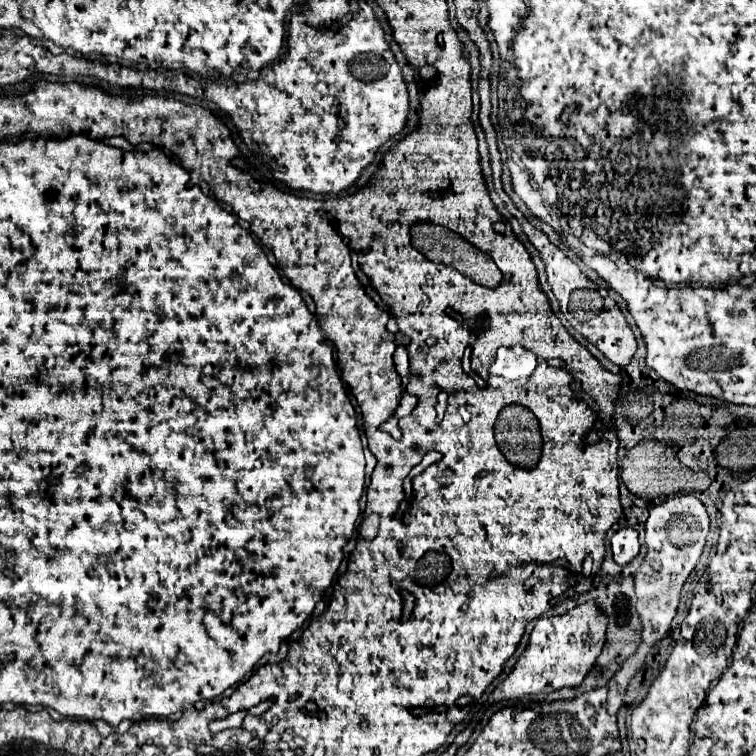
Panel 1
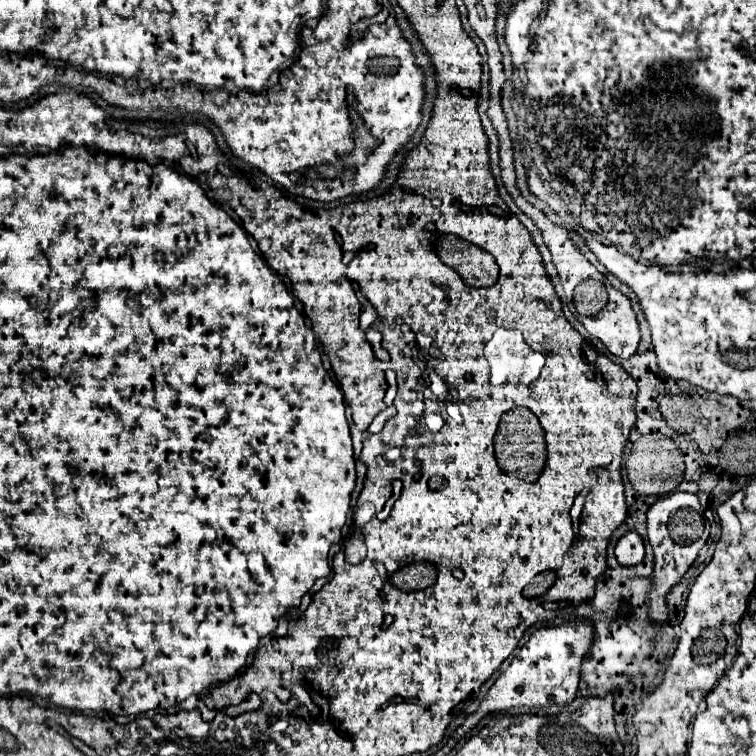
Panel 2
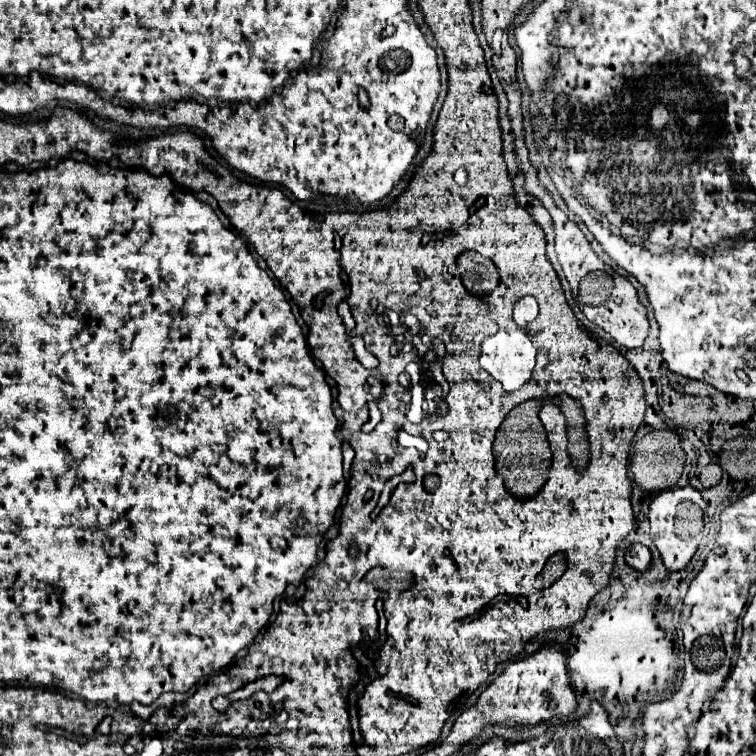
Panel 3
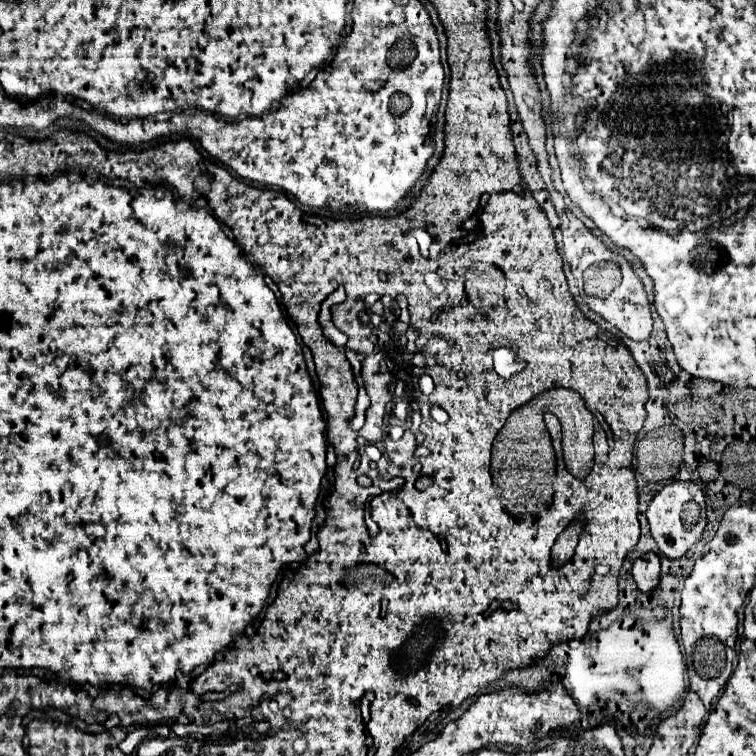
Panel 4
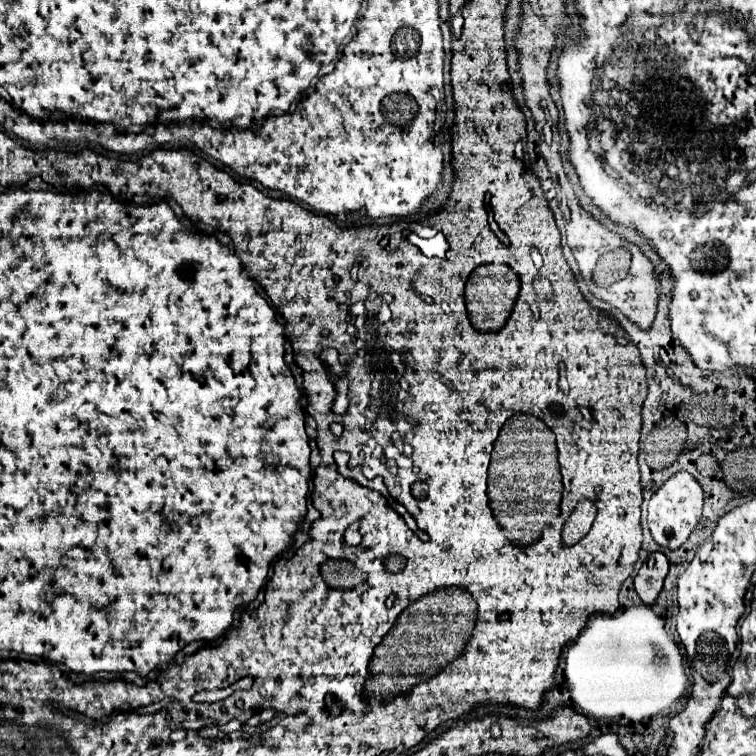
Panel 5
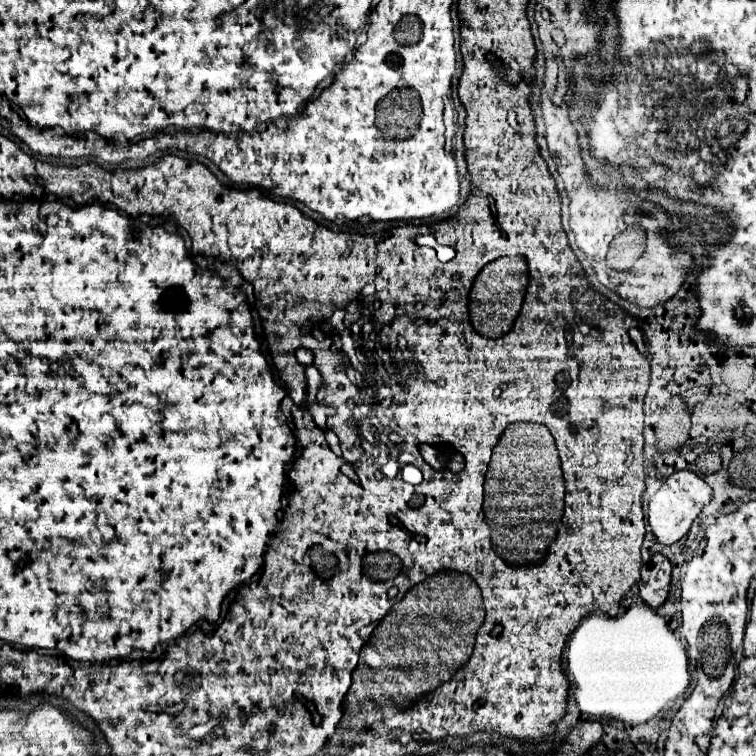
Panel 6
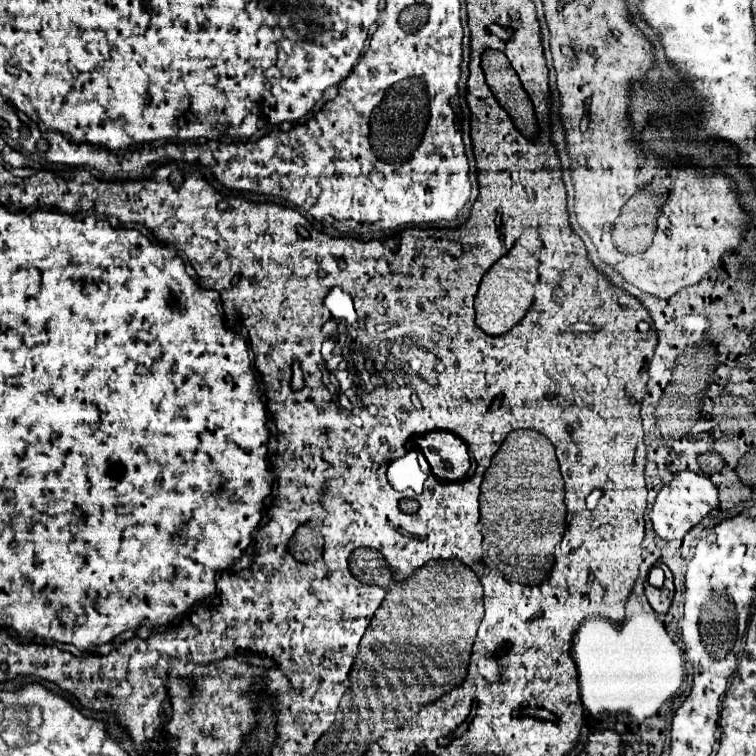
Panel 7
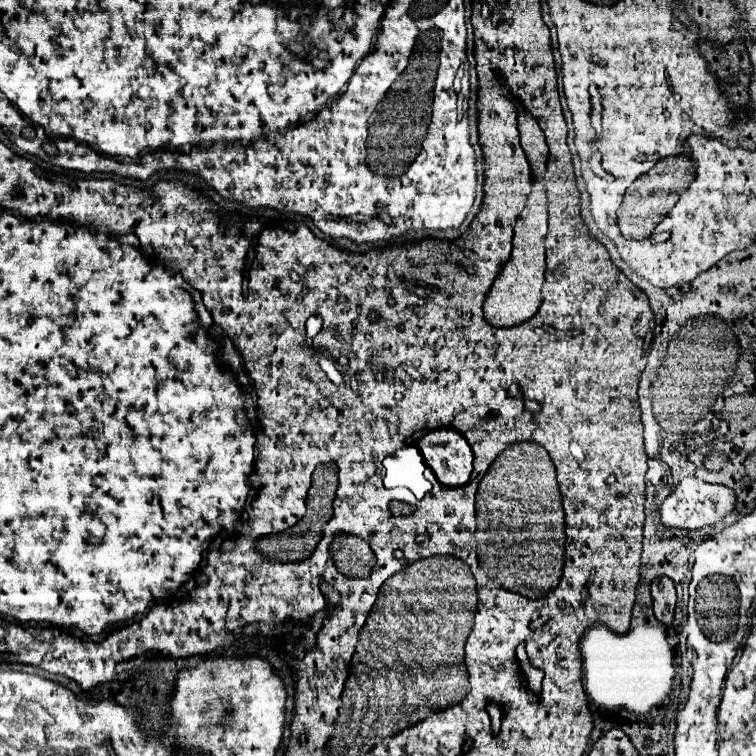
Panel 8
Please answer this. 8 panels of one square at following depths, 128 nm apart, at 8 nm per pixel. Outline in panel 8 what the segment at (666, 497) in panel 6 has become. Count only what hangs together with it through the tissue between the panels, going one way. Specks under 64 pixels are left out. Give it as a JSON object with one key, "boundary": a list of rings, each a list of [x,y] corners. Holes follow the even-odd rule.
{"boundary":[[[686,476],[678,482],[678,486],[672,490],[672,494],[662,500],[660,504],[660,520],[668,528],[686,528],[686,530],[698,530],[704,526],[714,526],[724,520],[730,512],[734,512],[736,494],[734,490],[722,486],[722,484],[710,484],[696,476]]]}

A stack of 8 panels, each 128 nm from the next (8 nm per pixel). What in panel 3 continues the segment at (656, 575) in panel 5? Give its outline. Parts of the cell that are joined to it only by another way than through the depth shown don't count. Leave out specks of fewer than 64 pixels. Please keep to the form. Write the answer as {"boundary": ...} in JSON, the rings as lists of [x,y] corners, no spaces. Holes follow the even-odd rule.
{"boundary":[[[632,544],[632,546],[626,546],[624,558],[626,558],[626,564],[632,566],[634,570],[646,570],[650,566],[652,554],[644,544]]]}

